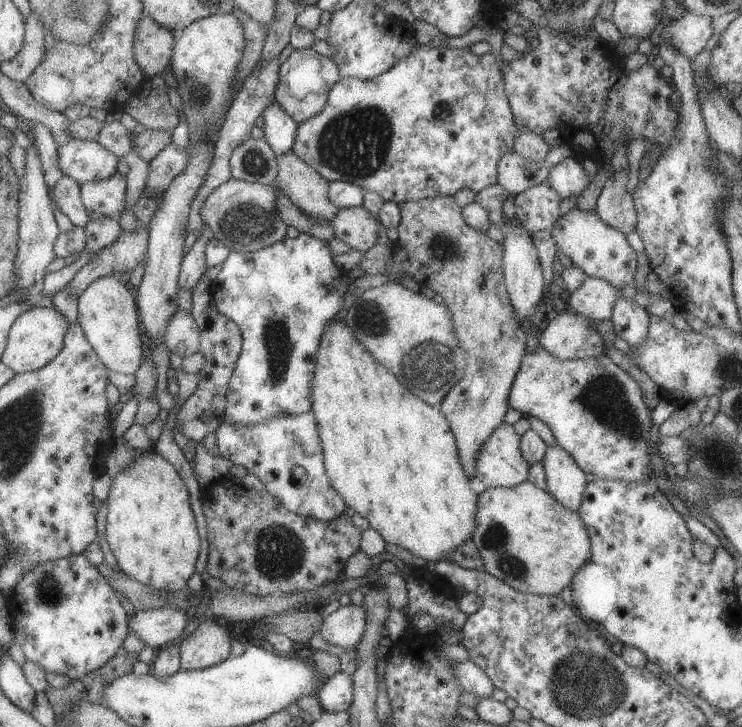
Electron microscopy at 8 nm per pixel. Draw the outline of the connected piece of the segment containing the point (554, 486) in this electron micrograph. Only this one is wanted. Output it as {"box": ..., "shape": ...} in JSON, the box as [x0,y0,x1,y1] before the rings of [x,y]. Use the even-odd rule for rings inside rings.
{"box":[541,444,589,513],"shape":[[[558,444],[547,448],[541,464],[547,477],[547,492],[570,511],[579,513],[584,490],[589,484],[588,474]]]}

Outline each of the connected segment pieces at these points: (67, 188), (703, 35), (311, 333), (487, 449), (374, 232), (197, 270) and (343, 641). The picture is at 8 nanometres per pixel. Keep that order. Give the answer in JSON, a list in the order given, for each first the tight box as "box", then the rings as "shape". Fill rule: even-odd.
[{"box":[51,176,89,229],"shape":[[[62,176],[51,190],[55,206],[74,224],[85,229],[89,217],[81,200],[80,184],[68,176]]]},{"box":[665,11,713,61],"shape":[[[688,11],[683,17],[673,20],[665,32],[673,48],[680,55],[694,61],[705,50],[708,39],[713,35],[711,20]]]},{"box":[213,233,353,426],"shape":[[[300,233],[298,238],[285,237],[284,240],[280,240],[277,244],[264,249],[259,249],[258,251],[243,252],[244,245],[241,245],[239,242],[236,243],[236,250],[232,250],[230,244],[228,244],[226,248],[230,250],[230,255],[223,263],[224,265],[222,266],[222,270],[220,270],[220,274],[213,280],[213,298],[218,312],[225,318],[232,320],[232,322],[238,326],[241,336],[243,337],[243,344],[238,359],[236,360],[232,377],[229,381],[227,406],[224,412],[225,419],[228,419],[232,423],[253,426],[255,423],[272,419],[279,413],[300,415],[311,411],[313,406],[311,400],[311,383],[314,379],[317,366],[316,358],[320,349],[322,336],[325,334],[328,324],[335,320],[336,315],[340,310],[344,309],[343,303],[345,294],[349,290],[349,285],[353,280],[347,277],[344,270],[336,264],[328,243],[303,233]]]},{"box":[475,425,530,488],"shape":[[[512,425],[498,426],[479,449],[475,476],[486,486],[513,488],[526,481],[530,465],[519,450],[520,437]]]},{"box":[332,207,382,253],"shape":[[[349,207],[338,209],[338,213],[332,223],[335,237],[346,243],[350,248],[356,251],[366,253],[372,249],[378,242],[378,230],[382,224],[373,217],[373,215],[363,207]]]},{"box":[178,224,214,292],"shape":[[[205,224],[205,227],[203,228],[202,236],[196,240],[190,252],[184,254],[181,263],[178,285],[180,289],[185,289],[190,292],[205,276],[207,271],[207,265],[205,262],[205,247],[214,237],[214,233],[208,224]]]},{"box":[320,602,367,649],"shape":[[[352,602],[348,606],[340,606],[324,618],[320,635],[326,642],[344,649],[356,649],[362,641],[367,626],[367,612]]]}]

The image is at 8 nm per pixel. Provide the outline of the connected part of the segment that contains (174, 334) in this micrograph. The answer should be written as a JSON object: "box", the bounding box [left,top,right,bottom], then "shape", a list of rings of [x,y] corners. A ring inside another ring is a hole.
{"box":[165,311,200,359],"shape":[[[180,311],[167,325],[165,344],[170,353],[178,355],[181,359],[200,351],[200,328],[190,313]]]}

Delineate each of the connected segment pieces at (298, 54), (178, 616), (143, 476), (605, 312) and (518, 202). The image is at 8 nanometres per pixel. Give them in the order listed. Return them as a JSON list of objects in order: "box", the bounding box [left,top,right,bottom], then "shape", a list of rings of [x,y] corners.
[{"box":[275,49,340,125],"shape":[[[295,49],[279,67],[279,84],[275,100],[298,125],[303,124],[326,109],[328,94],[340,78],[338,66],[331,58],[324,57],[313,49]]]},{"box":[129,606,188,651],"shape":[[[176,606],[134,612],[134,617],[129,620],[129,631],[155,651],[179,639],[188,625],[187,610]]]},{"box":[106,450,201,594],"shape":[[[155,450],[152,453],[144,452],[127,470],[121,471],[118,477],[113,479],[106,502],[107,540],[120,571],[129,578],[164,593],[176,594],[184,591],[188,580],[196,573],[201,546],[188,488],[174,466]]]},{"box":[565,277,620,322],"shape":[[[587,277],[583,284],[565,297],[566,306],[594,322],[609,320],[620,290],[606,280]]]},{"box":[513,183,562,235],"shape":[[[548,183],[523,191],[513,200],[520,224],[532,235],[544,230],[551,231],[561,216],[559,207],[562,198]]]}]

